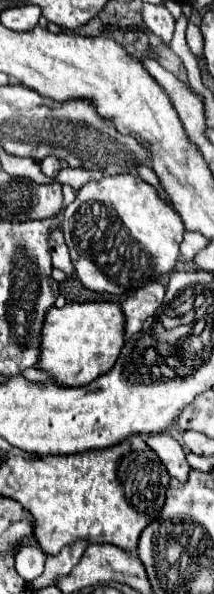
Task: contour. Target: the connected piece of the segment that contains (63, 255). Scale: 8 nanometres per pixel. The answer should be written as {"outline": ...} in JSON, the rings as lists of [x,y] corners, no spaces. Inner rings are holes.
{"outline":[[[53,231],[53,235],[51,235],[51,257],[53,257],[55,269],[61,269],[63,273],[73,275],[73,263],[69,259],[69,251],[67,251],[61,231]]]}

